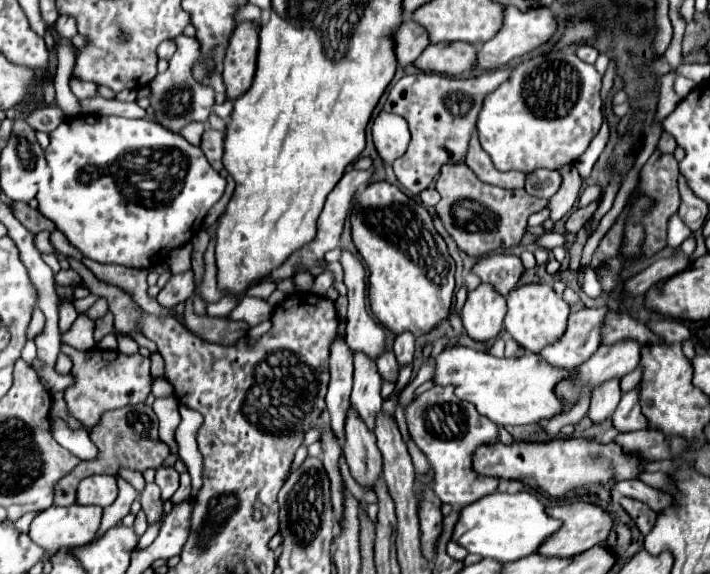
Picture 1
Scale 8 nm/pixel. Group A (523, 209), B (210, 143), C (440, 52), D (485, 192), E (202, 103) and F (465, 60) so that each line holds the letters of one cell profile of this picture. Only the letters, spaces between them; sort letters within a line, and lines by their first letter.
A D
B
C F
E

